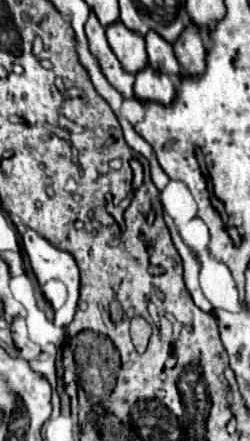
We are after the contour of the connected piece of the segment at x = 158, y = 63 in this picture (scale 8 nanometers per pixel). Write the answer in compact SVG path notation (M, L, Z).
M154 31L146 35L146 51L148 51L148 61L152 69L166 73L166 75L180 75L180 63L174 57L172 45L166 43Z

